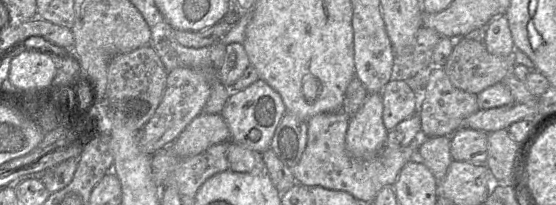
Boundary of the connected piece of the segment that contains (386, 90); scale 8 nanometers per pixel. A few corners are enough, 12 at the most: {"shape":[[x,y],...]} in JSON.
{"shape":[[391,79],[383,88],[388,131],[415,114],[410,82]]}

